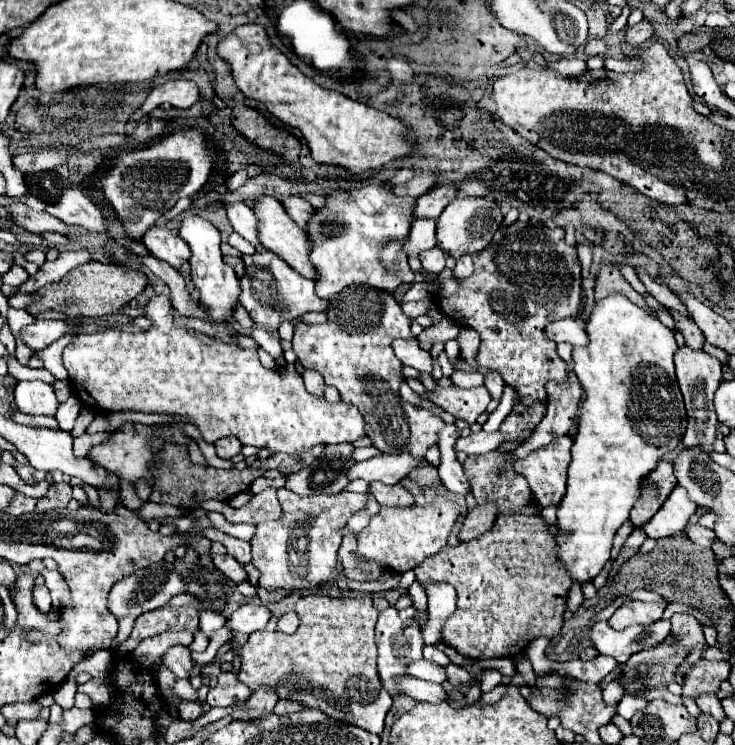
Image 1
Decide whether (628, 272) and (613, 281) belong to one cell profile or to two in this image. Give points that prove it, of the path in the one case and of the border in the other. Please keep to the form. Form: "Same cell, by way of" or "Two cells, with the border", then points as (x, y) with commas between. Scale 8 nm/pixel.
Two cells, with the border (615, 264), (616, 268), (618, 268), (622, 276), (624, 276), (624, 278), (629, 282), (630, 286), (632, 286), (632, 288), (642, 296)

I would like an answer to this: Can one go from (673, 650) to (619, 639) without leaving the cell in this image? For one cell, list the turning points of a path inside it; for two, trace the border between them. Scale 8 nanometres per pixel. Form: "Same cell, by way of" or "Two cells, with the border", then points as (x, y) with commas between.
Two cells, with the border (624, 664), (633, 654), (639, 653), (641, 650), (656, 648), (661, 642), (668, 641), (672, 630), (672, 622), (670, 620)

